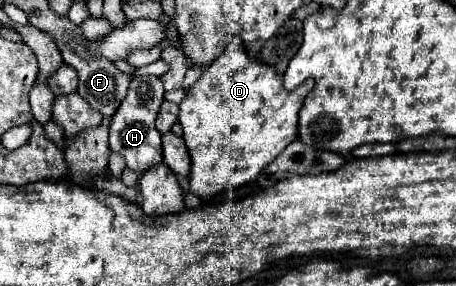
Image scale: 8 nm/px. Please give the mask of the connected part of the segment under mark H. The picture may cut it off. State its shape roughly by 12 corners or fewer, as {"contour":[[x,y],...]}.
{"contour":[[157,76],[133,78],[109,146],[143,174],[163,162]]}

